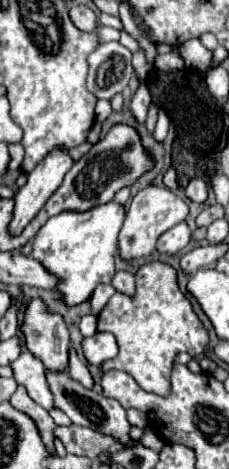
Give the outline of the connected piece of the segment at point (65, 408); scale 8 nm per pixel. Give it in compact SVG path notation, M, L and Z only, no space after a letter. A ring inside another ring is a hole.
M46 370L46 380L48 380L48 388L54 394L54 404L76 424L76 426L88 426L94 430L100 430L104 434L110 434L114 438L118 438L120 442L134 442L128 432L130 432L130 424L126 420L126 410L120 406L120 402L106 398L102 394L96 394L94 390L84 388L80 382L76 382L74 378L68 376L66 370L60 372L50 372Z

